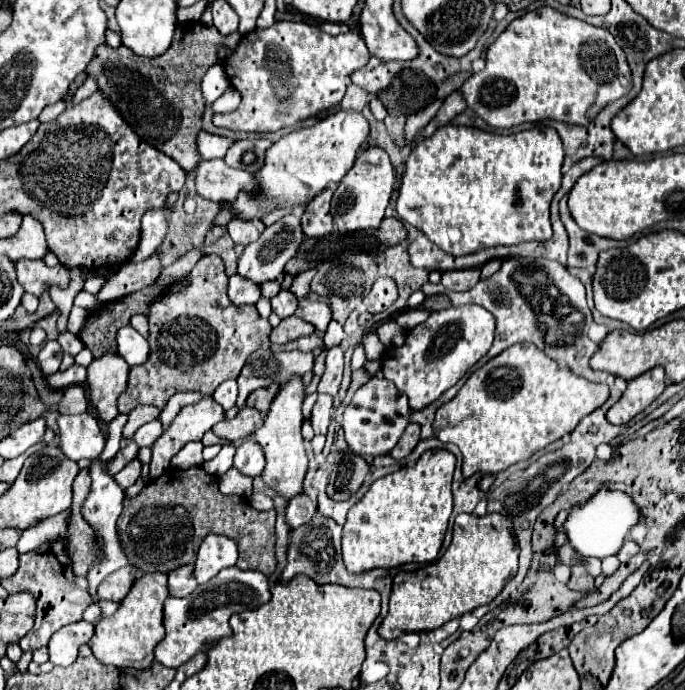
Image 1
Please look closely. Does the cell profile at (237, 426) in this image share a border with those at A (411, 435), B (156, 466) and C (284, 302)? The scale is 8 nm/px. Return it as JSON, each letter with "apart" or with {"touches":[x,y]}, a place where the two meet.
{"A":"apart","B":{"touches":[218,422]},"C":"apart"}

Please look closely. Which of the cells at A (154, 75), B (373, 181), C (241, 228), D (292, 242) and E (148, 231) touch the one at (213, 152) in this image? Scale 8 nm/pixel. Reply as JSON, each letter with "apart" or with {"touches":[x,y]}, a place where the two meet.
{"A":{"touches":[196,146]},"B":"apart","C":"apart","D":"apart","E":"apart"}

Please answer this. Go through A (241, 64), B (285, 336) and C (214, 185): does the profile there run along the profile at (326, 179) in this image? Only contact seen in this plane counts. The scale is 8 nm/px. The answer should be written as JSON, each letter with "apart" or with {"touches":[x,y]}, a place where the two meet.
{"A":{"touches":[293,128]},"B":"apart","C":{"touches":[237,197]}}

